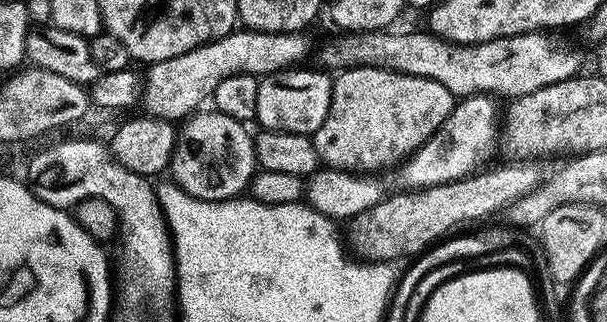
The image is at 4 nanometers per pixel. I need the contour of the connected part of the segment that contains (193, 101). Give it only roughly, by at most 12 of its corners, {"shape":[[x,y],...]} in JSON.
{"shape":[[234,29],[148,64],[145,107],[178,121],[219,81],[292,68],[299,33]]}

